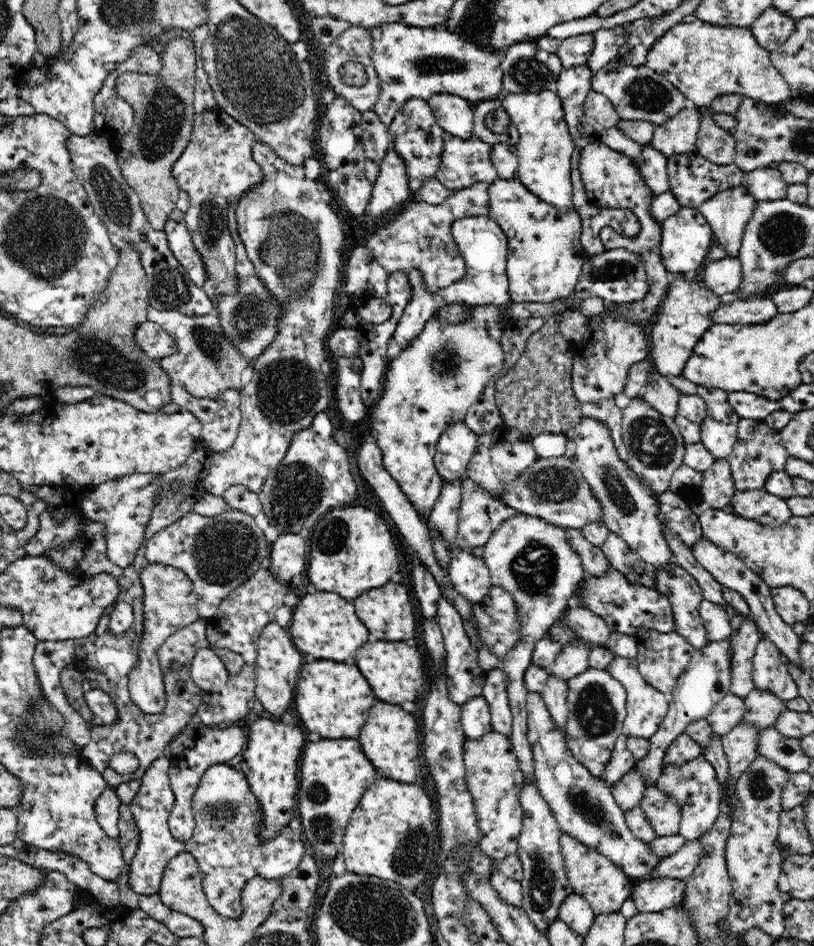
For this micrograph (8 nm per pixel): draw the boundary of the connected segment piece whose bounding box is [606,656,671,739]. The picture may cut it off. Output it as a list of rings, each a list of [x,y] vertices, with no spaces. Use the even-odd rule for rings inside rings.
[[[614,656],[614,660],[606,666],[610,673],[620,684],[624,685],[627,692],[626,710],[627,715],[623,722],[623,735],[636,738],[652,738],[658,731],[663,718],[666,716],[671,703],[669,695],[650,686],[639,671],[639,664],[635,658],[622,658]]]

